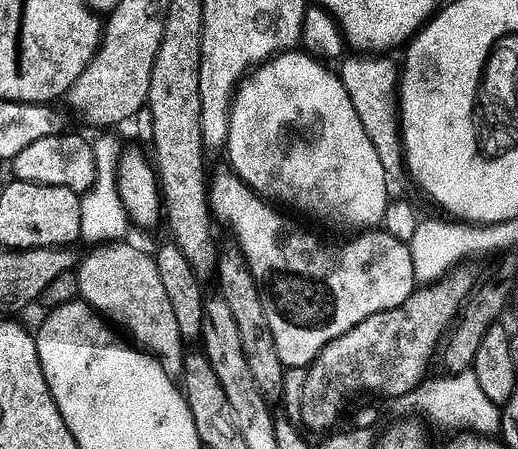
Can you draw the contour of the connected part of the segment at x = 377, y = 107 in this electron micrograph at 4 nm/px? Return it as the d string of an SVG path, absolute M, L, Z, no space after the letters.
M348 55L341 63L339 77L361 118L364 128L379 152L379 158L391 180L404 173L404 143L399 109L400 67L391 56Z

